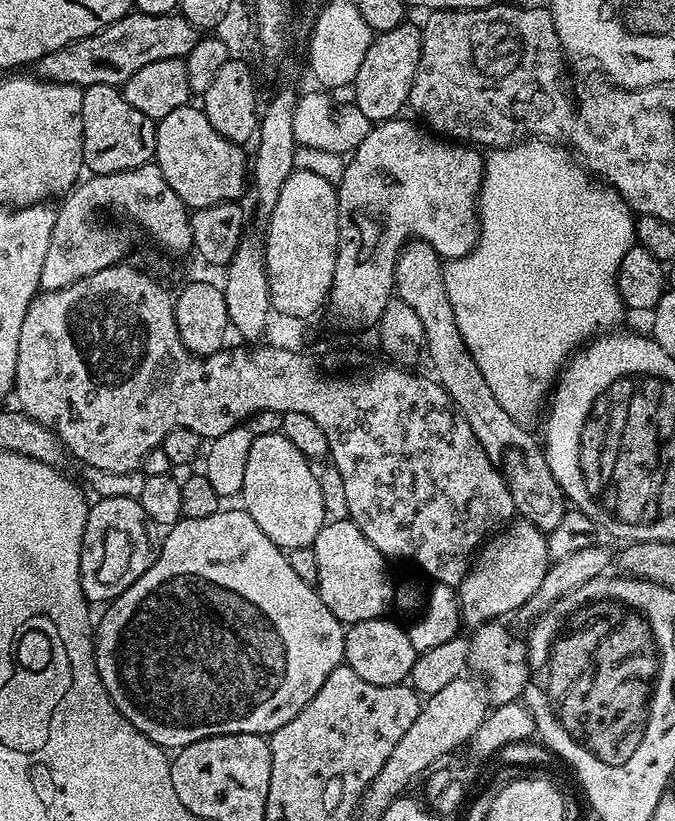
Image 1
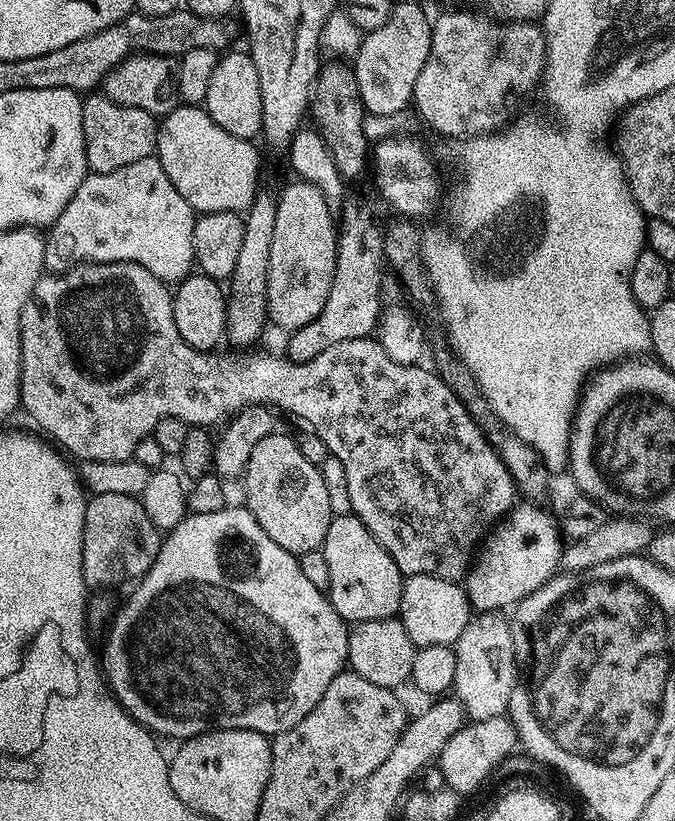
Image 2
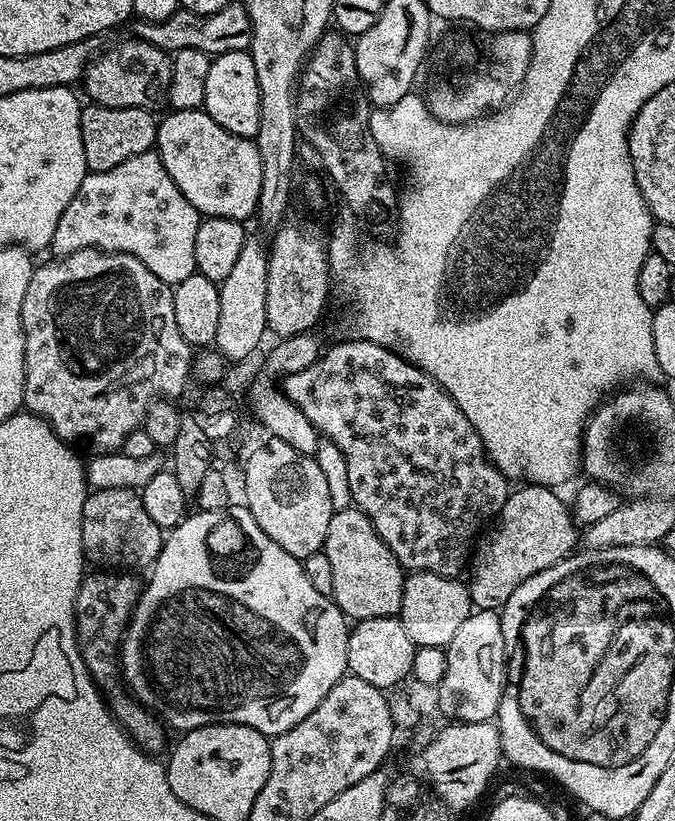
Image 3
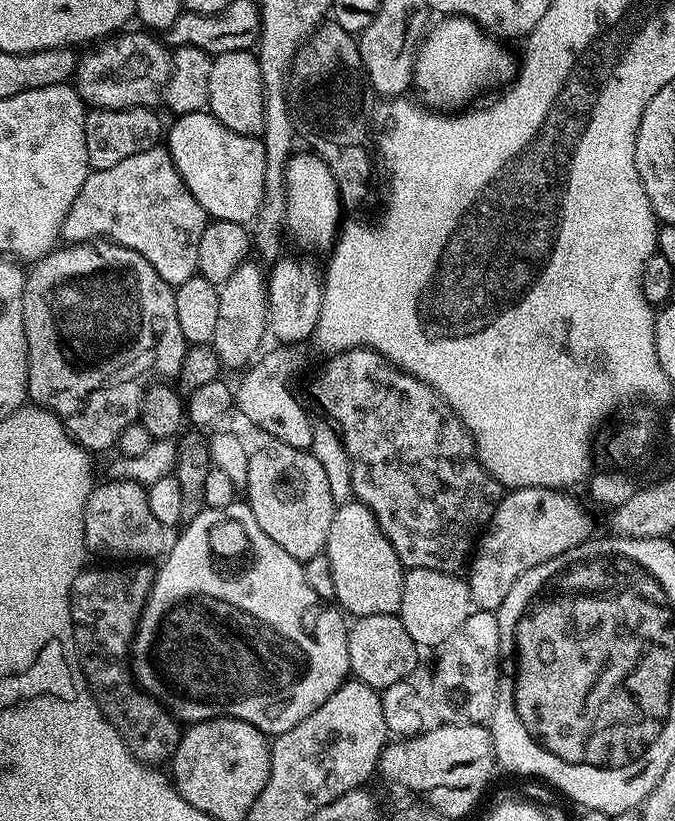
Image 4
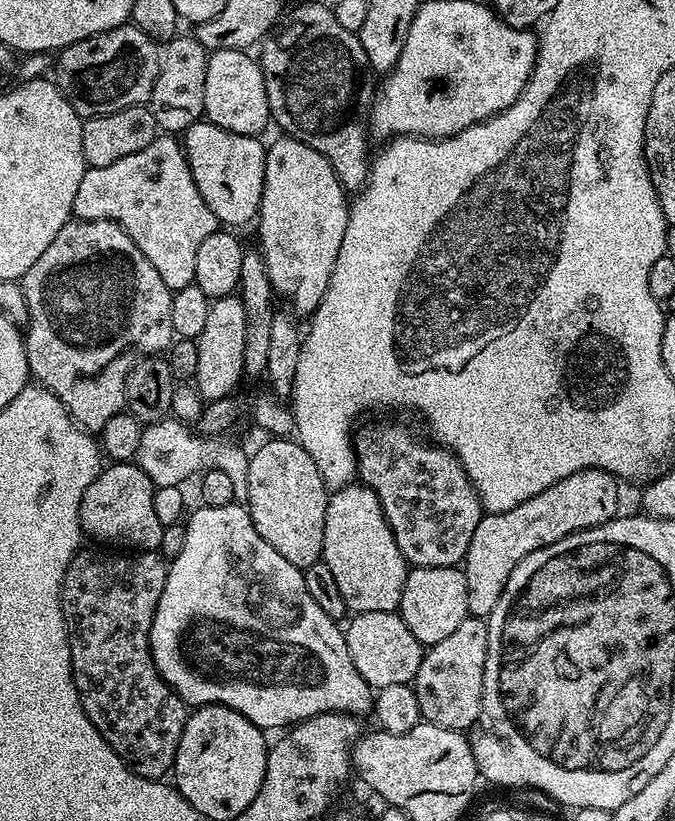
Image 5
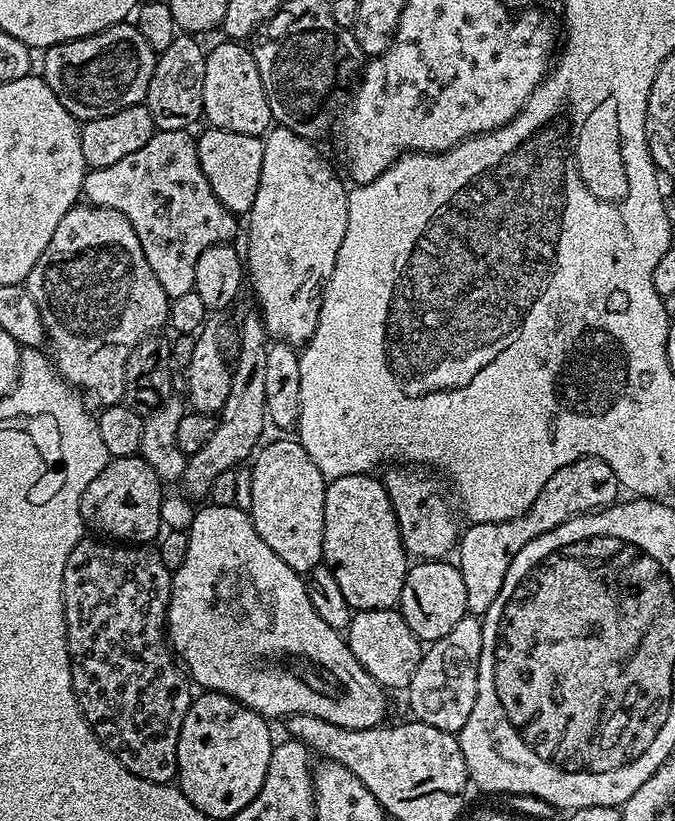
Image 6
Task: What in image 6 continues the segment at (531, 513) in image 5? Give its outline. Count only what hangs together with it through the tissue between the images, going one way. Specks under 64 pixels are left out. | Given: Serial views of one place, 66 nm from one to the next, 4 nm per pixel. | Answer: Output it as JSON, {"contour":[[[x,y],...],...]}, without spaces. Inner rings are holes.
{"contour":[[[583,456],[558,470],[550,477],[550,482],[542,486],[542,494],[534,498],[530,510],[516,520],[506,522],[486,522],[485,524],[469,523],[463,529],[458,545],[458,567],[462,574],[462,582],[466,582],[466,606],[469,613],[483,614],[490,610],[494,598],[498,598],[498,590],[502,590],[502,582],[506,582],[506,570],[510,570],[510,562],[534,538],[554,530],[554,526],[562,526],[575,516],[583,516],[585,512],[595,512],[617,503],[622,489],[614,470],[602,462],[597,456]]]}

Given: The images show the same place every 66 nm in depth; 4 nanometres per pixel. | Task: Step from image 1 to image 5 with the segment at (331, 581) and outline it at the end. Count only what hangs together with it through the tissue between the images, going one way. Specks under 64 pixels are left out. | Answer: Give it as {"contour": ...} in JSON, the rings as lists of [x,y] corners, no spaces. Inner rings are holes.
{"contour":[[[349,482],[344,488],[335,489],[328,497],[326,522],[324,523],[324,554],[322,563],[334,574],[338,591],[346,602],[349,613],[394,612],[400,607],[402,586],[406,582],[410,565],[405,560],[398,542],[386,522],[386,514],[374,494],[374,490],[359,482]]]}

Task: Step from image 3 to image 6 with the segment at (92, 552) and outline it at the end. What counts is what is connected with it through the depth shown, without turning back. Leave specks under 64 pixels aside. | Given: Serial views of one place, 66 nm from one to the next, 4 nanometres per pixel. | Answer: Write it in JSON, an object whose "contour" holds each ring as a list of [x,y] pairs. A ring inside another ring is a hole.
{"contour":[[[139,454],[135,456],[118,456],[109,459],[108,464],[102,470],[102,474],[98,474],[98,478],[94,478],[94,482],[90,482],[90,486],[86,486],[86,494],[82,494],[80,513],[85,525],[91,531],[93,528],[94,531],[101,532],[104,535],[101,537],[111,538],[116,542],[127,542],[132,546],[148,546],[162,532],[160,522],[162,491],[160,492],[160,488],[162,488],[162,482],[158,478],[158,474],[154,474],[150,462],[146,462],[143,456]]]}

